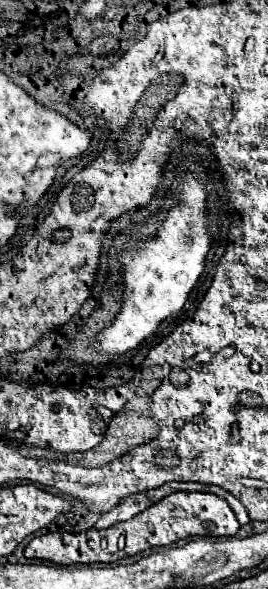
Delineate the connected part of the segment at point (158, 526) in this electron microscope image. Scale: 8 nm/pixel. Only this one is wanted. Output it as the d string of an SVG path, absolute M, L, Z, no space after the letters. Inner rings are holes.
M173 492L161 502L149 506L141 514L133 516L127 522L117 522L107 530L85 530L85 532L49 532L43 536L37 536L29 542L25 548L25 558L39 558L49 560L53 564L111 564L125 556L135 556L143 550L149 550L153 546L169 546L177 540L189 538L189 536L235 536L239 530L239 522L235 520L233 510L229 504L215 496L205 492Z

